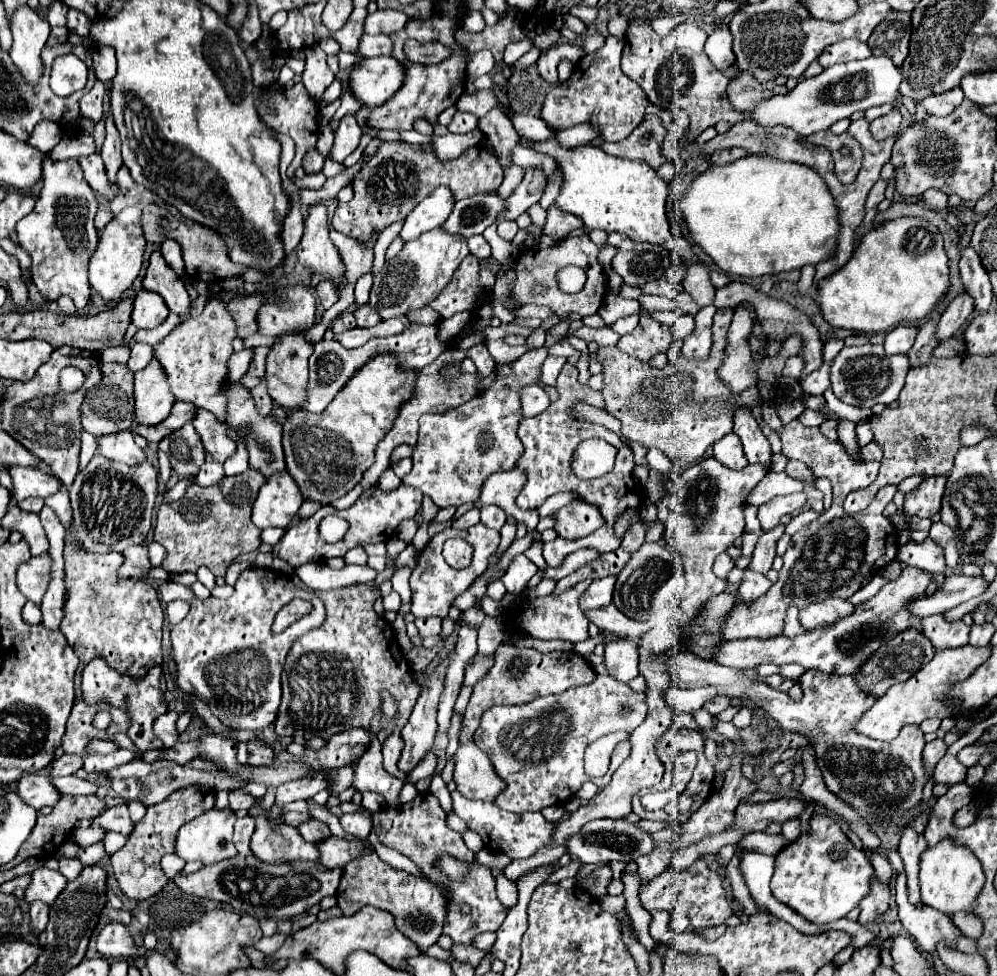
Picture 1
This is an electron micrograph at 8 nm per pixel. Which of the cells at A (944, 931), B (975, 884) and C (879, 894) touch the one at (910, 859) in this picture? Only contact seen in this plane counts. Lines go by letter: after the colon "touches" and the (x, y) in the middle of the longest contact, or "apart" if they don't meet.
A: touches (907, 892)
B: touches (918, 876)
C: apart

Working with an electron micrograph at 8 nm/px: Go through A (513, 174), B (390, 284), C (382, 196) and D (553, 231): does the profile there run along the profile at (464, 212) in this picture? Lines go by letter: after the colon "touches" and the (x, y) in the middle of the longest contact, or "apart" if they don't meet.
A: touches (499, 196)
B: touches (453, 234)
C: touches (475, 194)
D: apart

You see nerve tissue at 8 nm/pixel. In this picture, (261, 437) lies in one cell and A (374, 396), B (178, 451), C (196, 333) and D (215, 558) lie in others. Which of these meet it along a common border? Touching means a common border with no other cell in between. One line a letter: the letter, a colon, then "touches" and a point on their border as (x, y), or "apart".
A: touches (282, 446)
B: apart
C: touches (228, 403)
D: touches (258, 471)

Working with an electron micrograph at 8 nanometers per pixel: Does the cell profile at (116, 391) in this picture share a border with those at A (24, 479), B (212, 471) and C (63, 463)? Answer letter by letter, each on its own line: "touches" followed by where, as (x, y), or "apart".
A: apart
B: apart
C: touches (85, 395)

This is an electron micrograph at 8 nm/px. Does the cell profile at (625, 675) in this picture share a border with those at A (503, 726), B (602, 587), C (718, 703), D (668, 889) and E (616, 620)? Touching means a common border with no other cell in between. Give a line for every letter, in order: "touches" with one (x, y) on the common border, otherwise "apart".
A: touches (617, 678)
B: apart
C: apart
D: apart
E: touches (628, 639)

